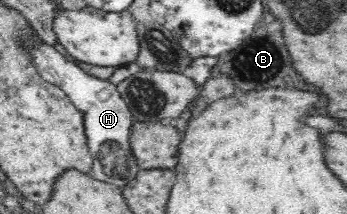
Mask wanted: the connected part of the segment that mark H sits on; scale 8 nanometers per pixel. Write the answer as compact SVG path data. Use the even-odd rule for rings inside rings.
M43 44L33 54L41 77L58 85L71 98L71 102L85 112L85 130L92 153L90 175L101 181L113 182L119 188L124 186L123 181L129 181L129 175L133 181L140 173L140 166L130 146L130 132L135 120L124 99L117 92L116 85L109 80L89 75L47 44Z

